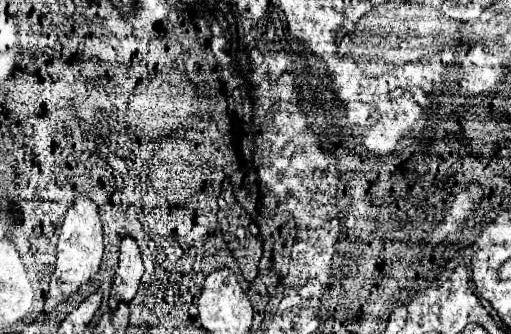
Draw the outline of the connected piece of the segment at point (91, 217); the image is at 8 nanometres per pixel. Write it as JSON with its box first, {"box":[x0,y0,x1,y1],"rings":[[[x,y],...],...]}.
{"box":[54,195,102,299],"rings":[[[78,195],[76,201],[70,205],[70,209],[64,215],[64,223],[60,227],[58,243],[56,243],[56,267],[54,275],[58,277],[56,283],[60,281],[60,287],[64,285],[64,299],[74,295],[84,283],[88,283],[96,271],[100,269],[100,259],[102,259],[102,225],[100,225],[100,215],[98,215],[98,205],[88,199],[88,195]]]}

